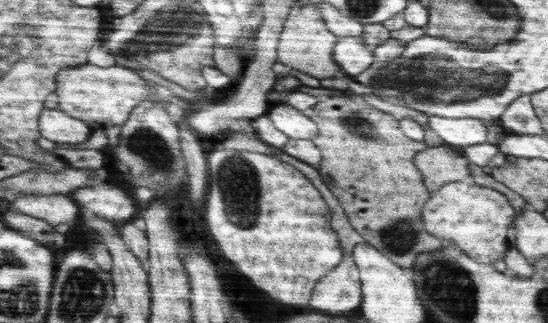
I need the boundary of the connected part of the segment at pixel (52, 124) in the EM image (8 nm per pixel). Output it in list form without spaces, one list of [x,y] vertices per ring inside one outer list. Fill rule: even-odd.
[[[45,108],[39,119],[39,130],[40,135],[45,139],[59,143],[59,144],[81,144],[90,139],[90,135],[93,130],[80,119],[74,118],[73,116],[67,115],[64,111],[59,108],[49,109]]]

